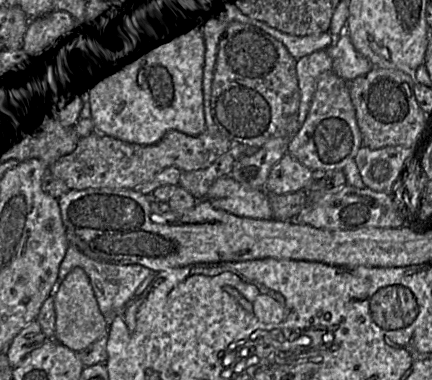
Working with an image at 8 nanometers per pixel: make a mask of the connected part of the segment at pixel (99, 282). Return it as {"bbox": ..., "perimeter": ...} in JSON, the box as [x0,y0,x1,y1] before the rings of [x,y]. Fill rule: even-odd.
{"bbox":[55,246,159,324],"perimeter":[[[69,246],[68,250],[65,254],[64,259],[62,260],[57,280],[55,283],[55,287],[59,286],[59,284],[65,279],[65,277],[75,268],[81,268],[87,274],[90,284],[92,286],[99,310],[103,315],[106,323],[109,324],[112,322],[114,317],[137,295],[139,294],[148,284],[150,279],[153,277],[154,274],[159,272],[153,272],[151,269],[146,268],[142,265],[134,264],[134,265],[119,265],[119,264],[112,264],[106,262],[99,262],[95,261],[87,256],[85,256],[77,247]]]}

